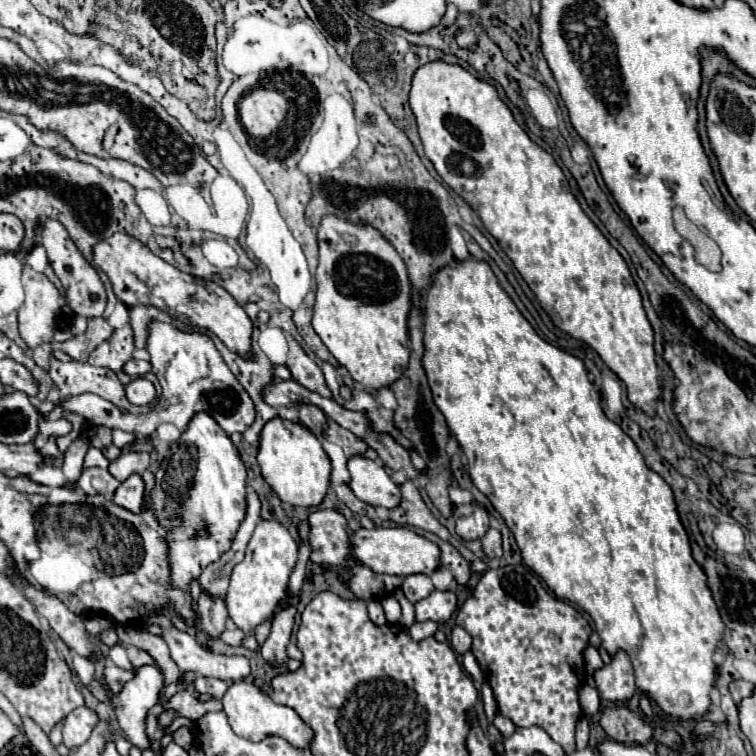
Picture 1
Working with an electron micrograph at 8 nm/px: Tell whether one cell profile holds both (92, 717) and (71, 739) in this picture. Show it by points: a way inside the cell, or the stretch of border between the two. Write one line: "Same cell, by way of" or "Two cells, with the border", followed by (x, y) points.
Same cell, by way of (82, 723)

